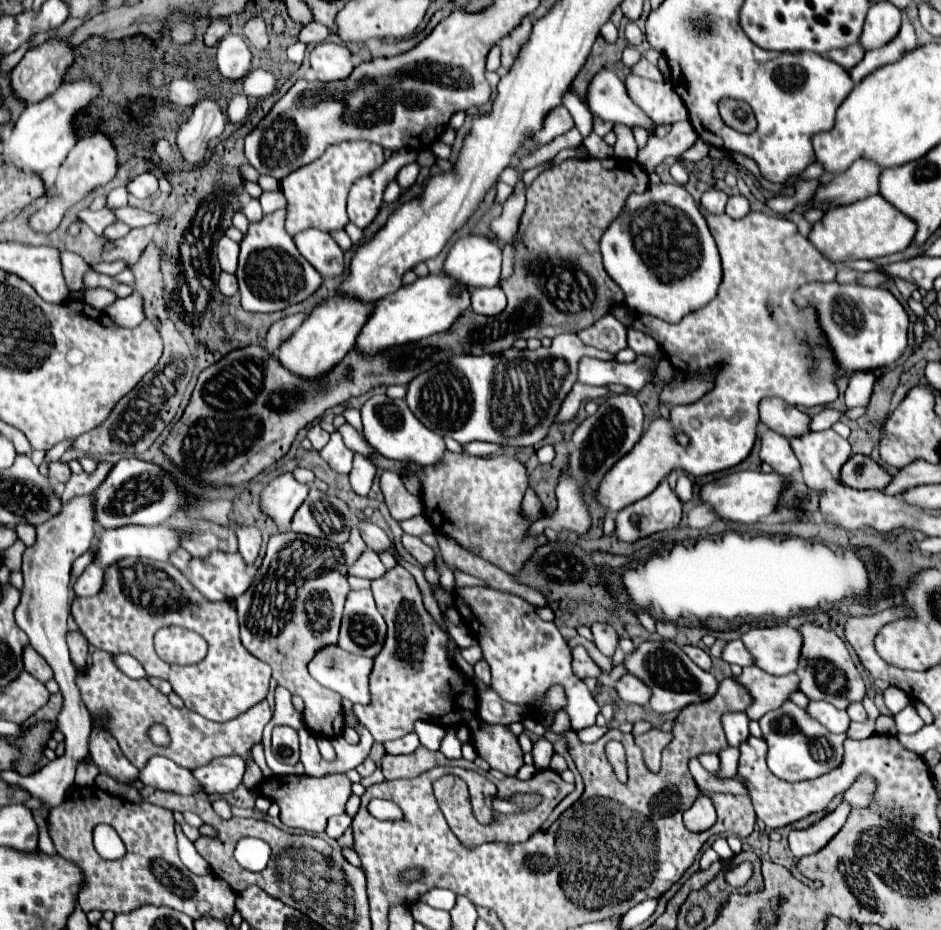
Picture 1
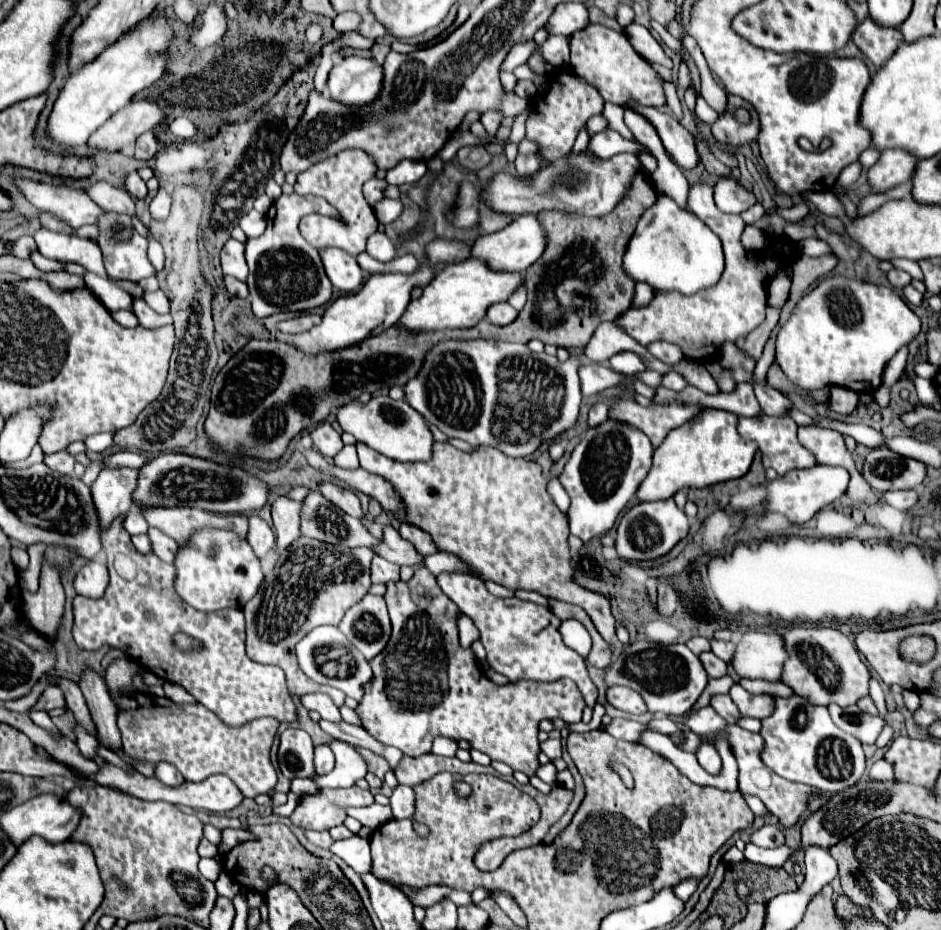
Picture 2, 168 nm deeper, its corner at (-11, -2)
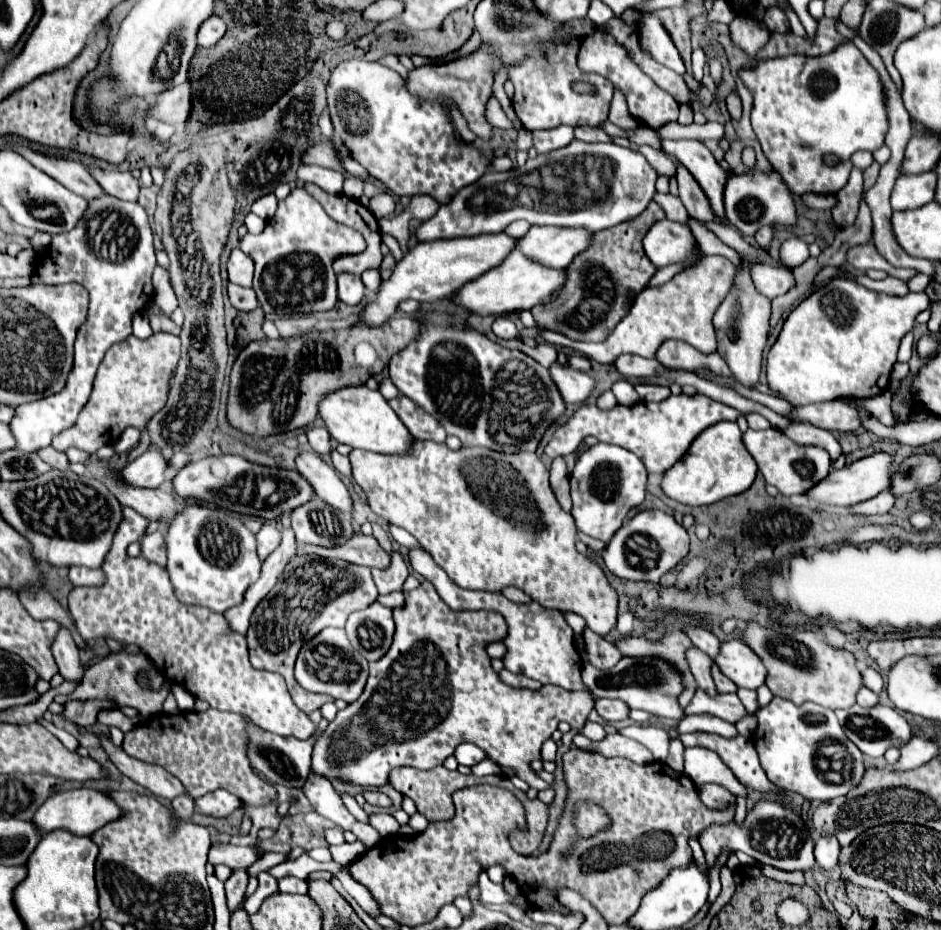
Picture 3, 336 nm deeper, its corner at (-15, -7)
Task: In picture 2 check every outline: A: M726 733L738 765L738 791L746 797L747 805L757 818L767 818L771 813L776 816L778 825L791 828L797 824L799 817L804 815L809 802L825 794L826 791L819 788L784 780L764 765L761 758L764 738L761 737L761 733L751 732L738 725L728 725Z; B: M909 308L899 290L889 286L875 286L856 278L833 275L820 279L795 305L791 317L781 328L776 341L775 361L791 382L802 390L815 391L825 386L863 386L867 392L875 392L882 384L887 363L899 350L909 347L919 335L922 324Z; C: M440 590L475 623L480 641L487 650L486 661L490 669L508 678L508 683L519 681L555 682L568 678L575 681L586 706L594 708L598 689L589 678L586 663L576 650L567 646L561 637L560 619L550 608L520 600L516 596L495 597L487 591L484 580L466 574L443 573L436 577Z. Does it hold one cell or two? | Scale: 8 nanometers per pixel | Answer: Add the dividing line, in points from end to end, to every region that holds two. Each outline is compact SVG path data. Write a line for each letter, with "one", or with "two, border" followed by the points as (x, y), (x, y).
A: two, border (745, 796), (747, 794), (755, 796), (770, 812)
B: one
C: one

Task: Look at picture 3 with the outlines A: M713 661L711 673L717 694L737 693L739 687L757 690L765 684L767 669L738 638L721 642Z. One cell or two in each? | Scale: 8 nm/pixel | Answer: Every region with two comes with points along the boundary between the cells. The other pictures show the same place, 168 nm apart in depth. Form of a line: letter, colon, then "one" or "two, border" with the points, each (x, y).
A: two, border (714, 663), (725, 675), (737, 687)

